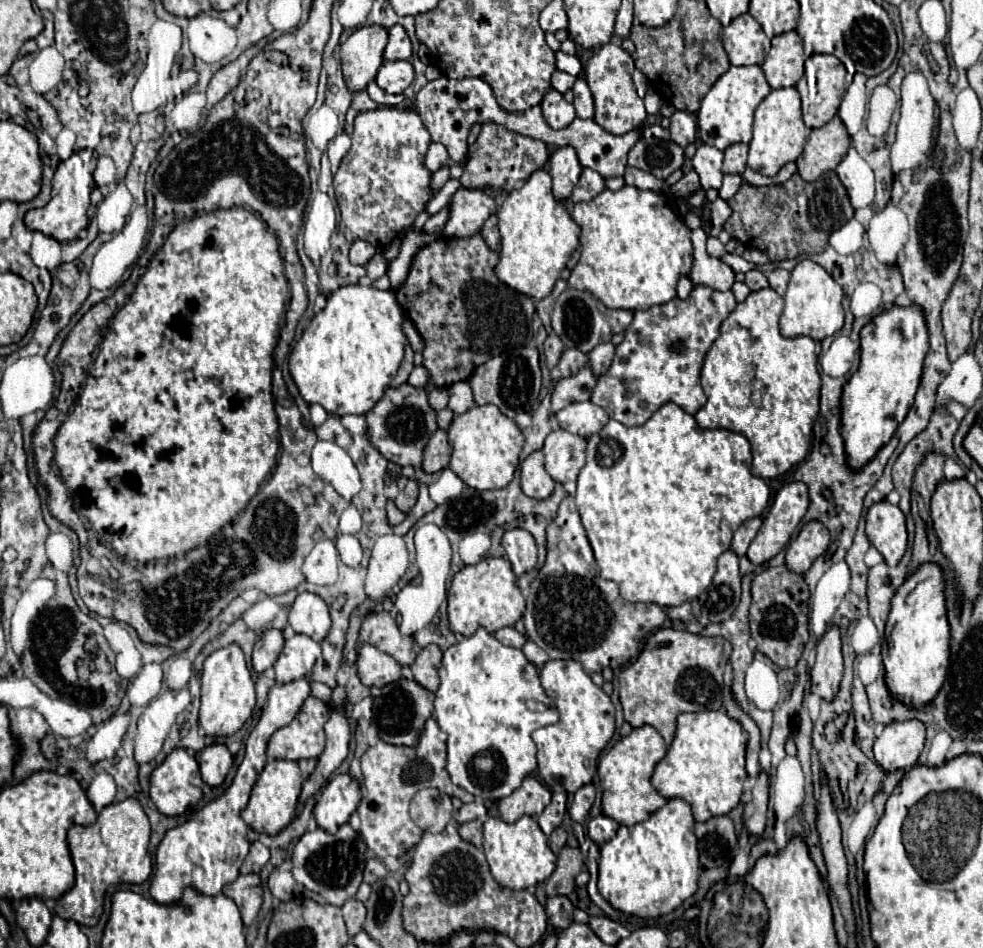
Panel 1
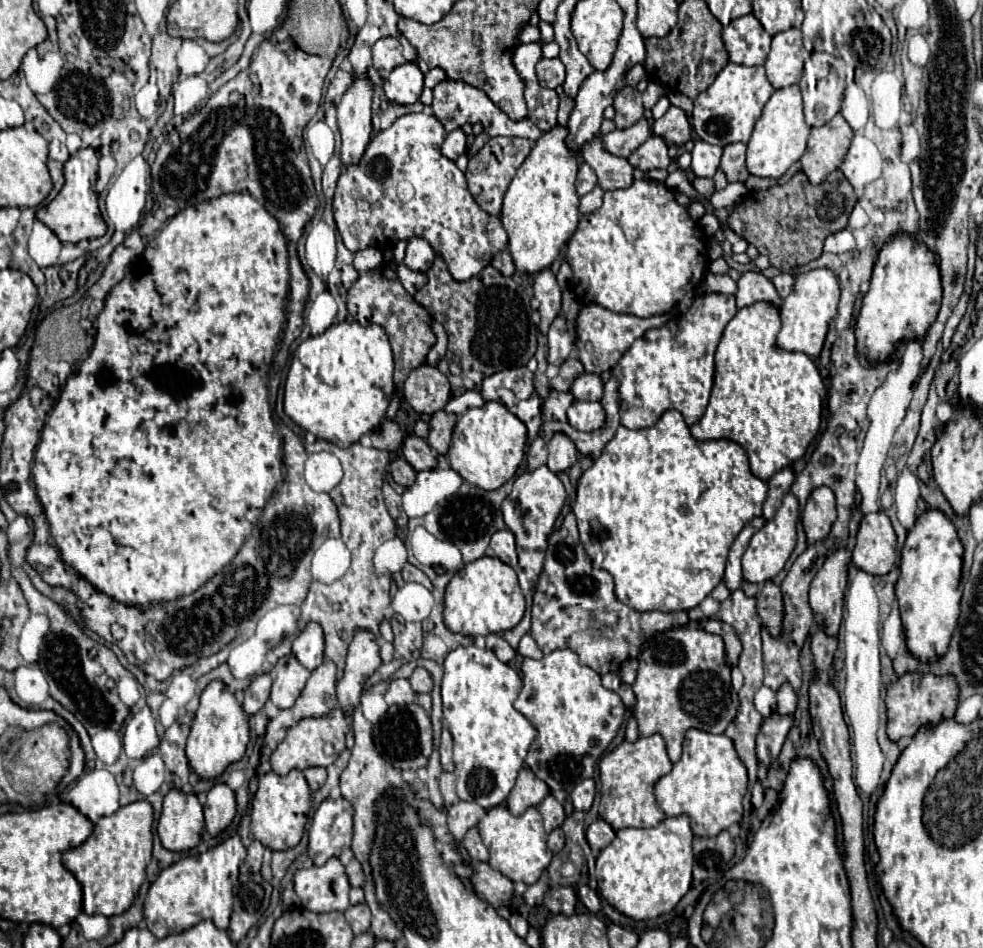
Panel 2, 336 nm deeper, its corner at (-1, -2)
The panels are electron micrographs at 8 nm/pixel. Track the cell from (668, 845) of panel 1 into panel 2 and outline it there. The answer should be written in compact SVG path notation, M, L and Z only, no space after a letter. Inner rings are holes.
M686 814L662 820L656 828L622 828L596 858L600 896L618 912L648 920L670 912L690 890L692 882L692 830Z

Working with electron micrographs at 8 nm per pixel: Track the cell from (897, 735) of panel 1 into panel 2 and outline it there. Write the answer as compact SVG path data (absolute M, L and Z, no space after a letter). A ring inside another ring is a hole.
M906 672L898 676L886 692L886 710L888 710L888 738L898 742L900 738L912 738L916 730L924 724L938 724L942 718L952 718L958 708L958 682L952 674L920 674Z

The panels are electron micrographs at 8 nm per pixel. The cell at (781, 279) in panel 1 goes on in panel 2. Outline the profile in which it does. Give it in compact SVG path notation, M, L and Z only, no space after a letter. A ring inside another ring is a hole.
M782 272L782 274L778 274L776 278L772 278L772 282L774 282L774 286L776 286L776 290L778 290L780 298L784 300L784 298L792 292L792 286L794 286L794 276L792 276L792 274Z

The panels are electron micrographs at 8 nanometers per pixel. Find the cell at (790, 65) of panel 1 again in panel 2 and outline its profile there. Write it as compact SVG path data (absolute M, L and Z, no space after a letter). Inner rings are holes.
M790 28L772 38L772 48L766 58L766 76L774 88L786 88L798 84L802 78L802 66L811 53L802 46L802 32Z

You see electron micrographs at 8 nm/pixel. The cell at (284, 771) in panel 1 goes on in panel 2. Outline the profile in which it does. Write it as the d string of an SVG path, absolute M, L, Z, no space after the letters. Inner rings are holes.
M290 770L286 776L268 772L258 778L258 790L254 794L252 808L250 808L250 818L252 818L250 832L256 840L260 840L270 850L294 848L304 834L310 808L312 808L310 788L302 770Z

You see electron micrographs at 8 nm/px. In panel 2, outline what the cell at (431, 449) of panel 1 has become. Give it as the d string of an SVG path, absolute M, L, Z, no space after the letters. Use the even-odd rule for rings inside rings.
M438 410L436 414L432 414L430 420L430 436L428 436L428 444L438 452L438 454L446 454L448 446L450 446L450 436L452 430L456 426L456 414L448 414L444 410Z

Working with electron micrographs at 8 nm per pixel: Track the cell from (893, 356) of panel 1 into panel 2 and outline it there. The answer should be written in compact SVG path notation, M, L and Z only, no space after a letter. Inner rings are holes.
M894 234L894 238L890 238L878 252L870 290L862 300L862 310L856 320L858 354L868 356L870 362L882 362L892 356L900 340L922 338L936 320L940 300L942 282L934 252L928 246L922 246L916 238L910 238L910 234Z

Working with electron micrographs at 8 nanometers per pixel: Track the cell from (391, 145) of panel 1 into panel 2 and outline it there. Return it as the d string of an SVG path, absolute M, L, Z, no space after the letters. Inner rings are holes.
M406 114L398 118L388 130L382 130L376 134L376 138L372 138L360 164L348 166L346 172L340 174L334 194L334 220L342 242L350 252L358 252L376 244L378 250L386 250L398 240L410 240L414 236L424 238L432 250L444 258L452 278L464 282L482 268L490 266L498 252L506 250L508 234L502 228L500 218L490 216L476 204L468 192L464 172L452 160L442 156L440 146L444 138L446 130L432 114Z

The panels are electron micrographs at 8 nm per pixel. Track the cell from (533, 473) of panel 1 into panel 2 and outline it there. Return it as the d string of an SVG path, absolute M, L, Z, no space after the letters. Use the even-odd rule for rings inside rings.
M540 466L532 472L524 472L522 476L518 476L512 492L502 502L504 522L518 542L518 560L520 562L516 566L516 574L520 580L520 588L524 592L524 596L528 596L528 600L530 600L530 594L536 588L536 582L544 570L544 556L546 556L546 548L548 548L548 538L554 530L554 522L560 516L564 502L566 502L564 484L558 480L558 476L554 472L548 470L548 466Z

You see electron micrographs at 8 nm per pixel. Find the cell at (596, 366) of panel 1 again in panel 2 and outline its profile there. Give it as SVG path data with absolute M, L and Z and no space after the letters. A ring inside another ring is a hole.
M582 374L576 378L572 386L572 394L576 400L588 400L588 402L598 402L602 398L602 380L596 374Z

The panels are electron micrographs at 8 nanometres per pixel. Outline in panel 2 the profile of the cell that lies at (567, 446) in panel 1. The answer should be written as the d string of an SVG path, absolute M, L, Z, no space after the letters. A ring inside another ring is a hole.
M556 432L552 436L552 440L548 442L548 464L546 466L552 472L564 472L574 462L576 462L576 446L574 446L574 442L566 434Z

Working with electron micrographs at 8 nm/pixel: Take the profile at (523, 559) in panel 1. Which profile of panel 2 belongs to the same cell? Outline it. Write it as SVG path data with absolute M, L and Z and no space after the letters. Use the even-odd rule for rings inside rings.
M500 530L492 536L490 540L490 548L496 552L496 556L506 562L508 566L516 566L518 564L518 556L516 556L516 546L514 546L514 534L510 530Z

